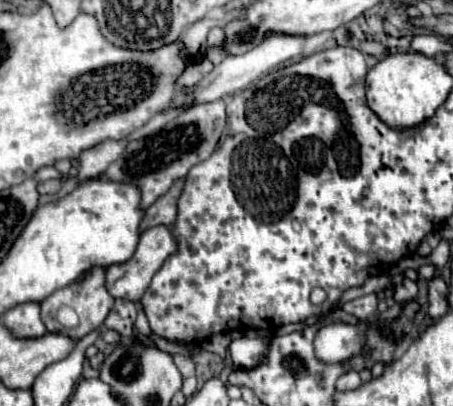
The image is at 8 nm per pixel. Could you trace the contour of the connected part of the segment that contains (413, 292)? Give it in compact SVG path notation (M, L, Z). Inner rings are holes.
M404 281L404 283L398 285L396 291L394 291L394 299L396 299L398 303L412 301L412 299L416 299L416 295L418 295L418 285L416 285L414 281Z

